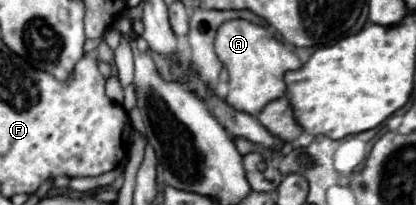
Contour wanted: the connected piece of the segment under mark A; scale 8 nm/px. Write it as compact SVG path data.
M230 20L218 28L216 34L216 54L226 66L230 74L230 92L226 102L250 116L258 116L258 112L270 104L270 100L278 100L278 96L286 96L284 74L302 68L302 60L282 42L278 42L266 28L246 22L246 20Z

